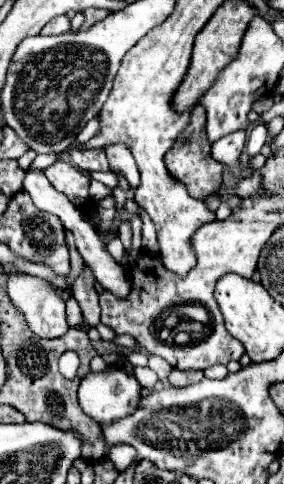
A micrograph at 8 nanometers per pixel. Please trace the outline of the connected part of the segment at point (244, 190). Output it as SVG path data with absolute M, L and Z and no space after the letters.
M255 170L253 175L242 179L232 191L232 194L237 195L241 198L250 198L257 194L261 182L260 170Z

